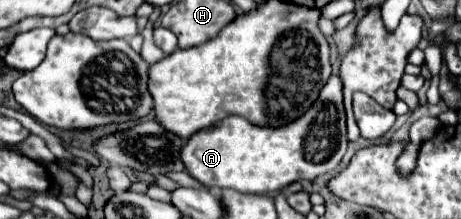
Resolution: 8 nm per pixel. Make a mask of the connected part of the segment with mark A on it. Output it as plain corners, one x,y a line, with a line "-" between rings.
332,75
324,85
324,89
320,91
320,97
316,99
316,103
310,107
310,111
306,111
290,125
276,127
276,129
258,127
248,123
244,117
232,115
192,135
184,143
184,151
180,151
180,159
186,171
208,189
234,189
240,193
276,193
294,181
314,179
318,175
324,175
336,169
346,153
346,145
348,145
348,139
346,139
346,115
342,105
342,83
338,75

